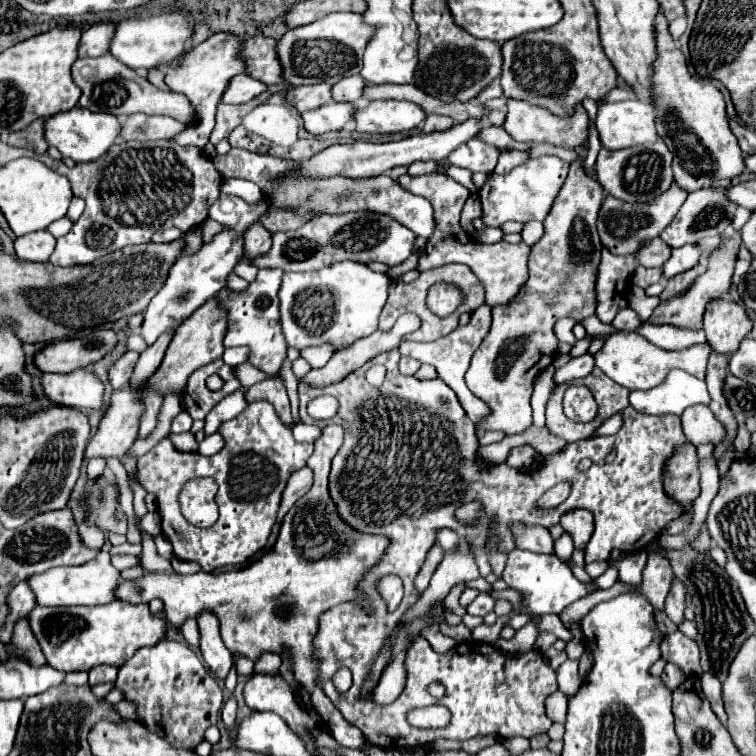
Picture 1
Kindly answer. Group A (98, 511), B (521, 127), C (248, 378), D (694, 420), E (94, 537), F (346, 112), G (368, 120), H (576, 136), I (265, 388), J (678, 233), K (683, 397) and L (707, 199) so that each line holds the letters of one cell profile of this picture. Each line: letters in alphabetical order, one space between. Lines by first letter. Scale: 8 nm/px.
A
B H
C
D
E
F
G
I
J L
K

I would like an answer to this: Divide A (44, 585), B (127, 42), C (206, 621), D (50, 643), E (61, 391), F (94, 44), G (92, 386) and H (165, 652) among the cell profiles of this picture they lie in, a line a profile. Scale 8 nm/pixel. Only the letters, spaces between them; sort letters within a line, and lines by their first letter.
A
B
C
D
E G
F
H

